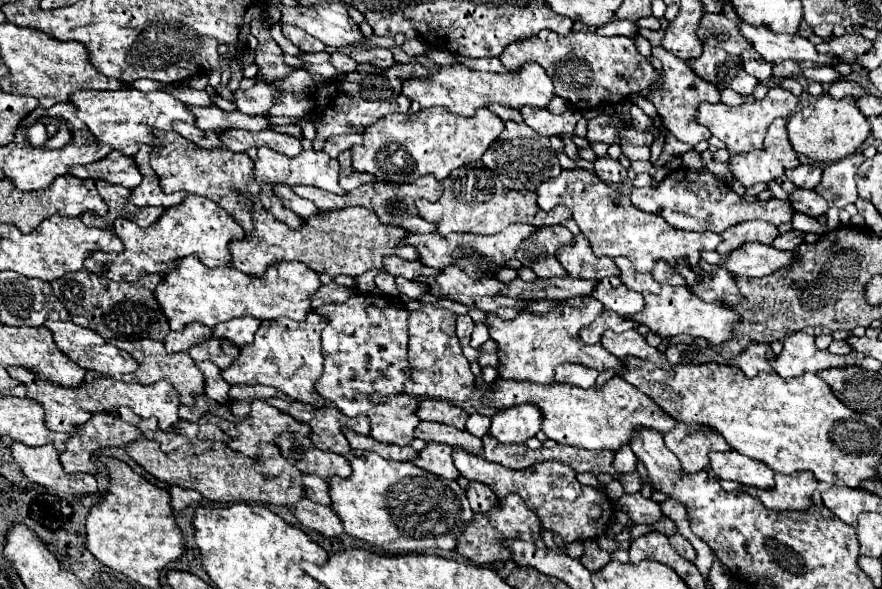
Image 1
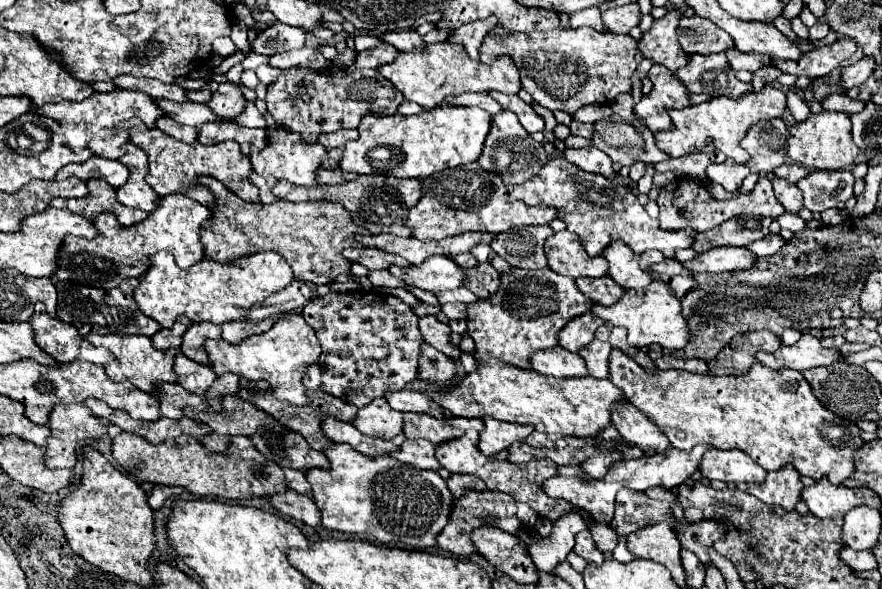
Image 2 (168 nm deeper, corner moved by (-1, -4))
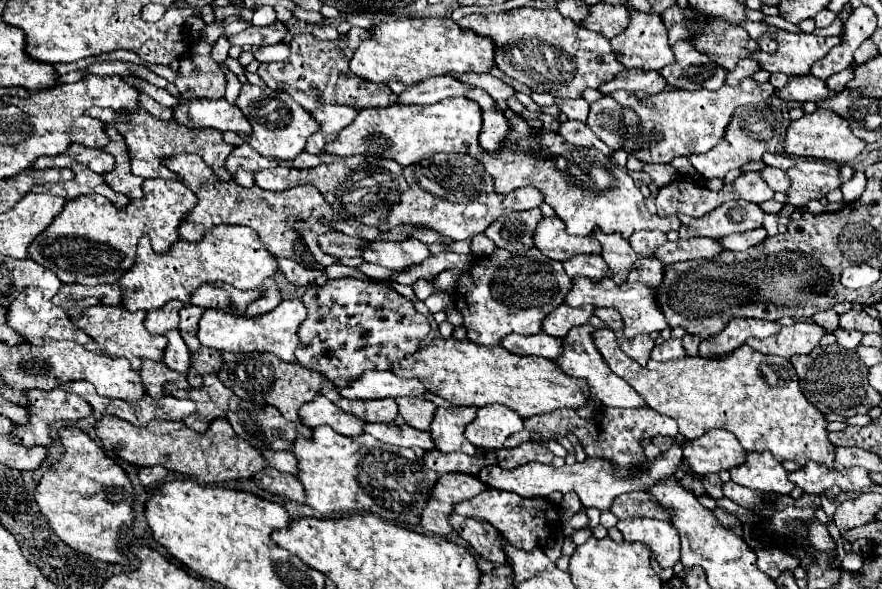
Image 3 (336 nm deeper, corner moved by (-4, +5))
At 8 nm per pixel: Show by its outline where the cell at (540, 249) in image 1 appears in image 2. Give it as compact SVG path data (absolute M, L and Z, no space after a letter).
M525 226L525 228L513 228L507 232L501 232L497 240L493 240L491 248L505 258L511 266L515 268L527 268L527 270L537 270L537 268L547 268L547 256L545 256L545 240L553 236L551 226Z

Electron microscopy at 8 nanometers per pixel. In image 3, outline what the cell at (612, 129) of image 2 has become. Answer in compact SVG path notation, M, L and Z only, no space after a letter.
M610 95L598 99L590 105L586 125L600 141L604 141L612 151L620 149L624 143L624 127L638 125L638 115L632 109L622 107Z

